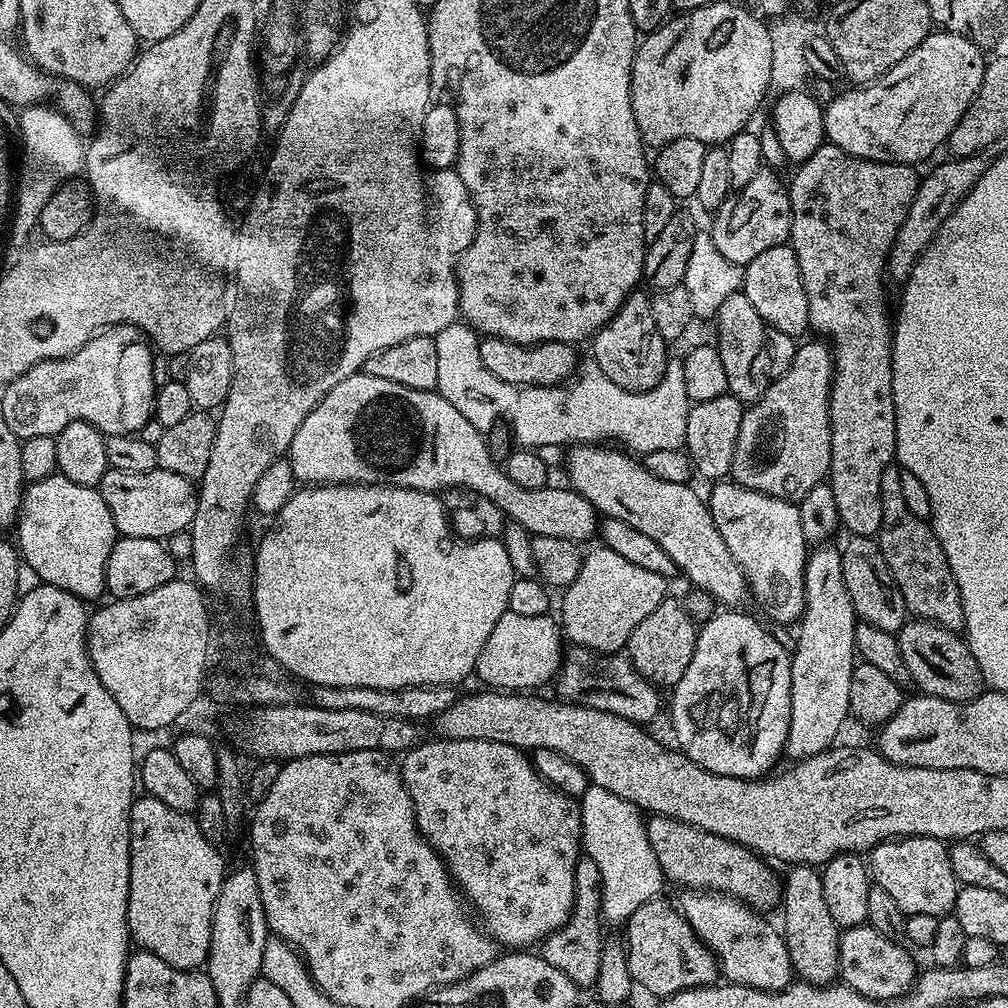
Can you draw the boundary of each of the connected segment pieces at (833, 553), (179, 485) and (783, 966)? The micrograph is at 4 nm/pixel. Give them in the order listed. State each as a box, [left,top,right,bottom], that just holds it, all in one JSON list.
[[783,546,858,762],[98,466,198,541],[678,890,793,992]]

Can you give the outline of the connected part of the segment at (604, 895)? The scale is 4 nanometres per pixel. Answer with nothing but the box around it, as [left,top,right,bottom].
[578,784,666,925]

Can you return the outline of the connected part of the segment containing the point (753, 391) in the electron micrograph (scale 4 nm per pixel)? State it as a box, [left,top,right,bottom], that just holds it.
[714,290,766,406]

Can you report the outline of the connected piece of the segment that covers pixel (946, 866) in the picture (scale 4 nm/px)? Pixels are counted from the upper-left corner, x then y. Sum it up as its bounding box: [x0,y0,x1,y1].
[870,836,958,917]

